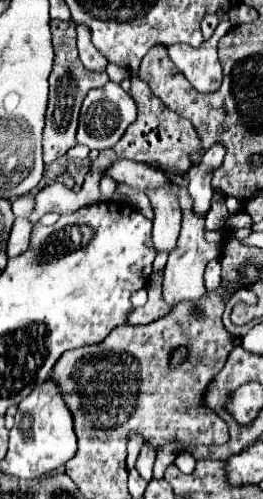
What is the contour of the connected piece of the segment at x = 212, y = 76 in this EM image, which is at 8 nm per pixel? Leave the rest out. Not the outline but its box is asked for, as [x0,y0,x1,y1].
[168,20,232,92]

